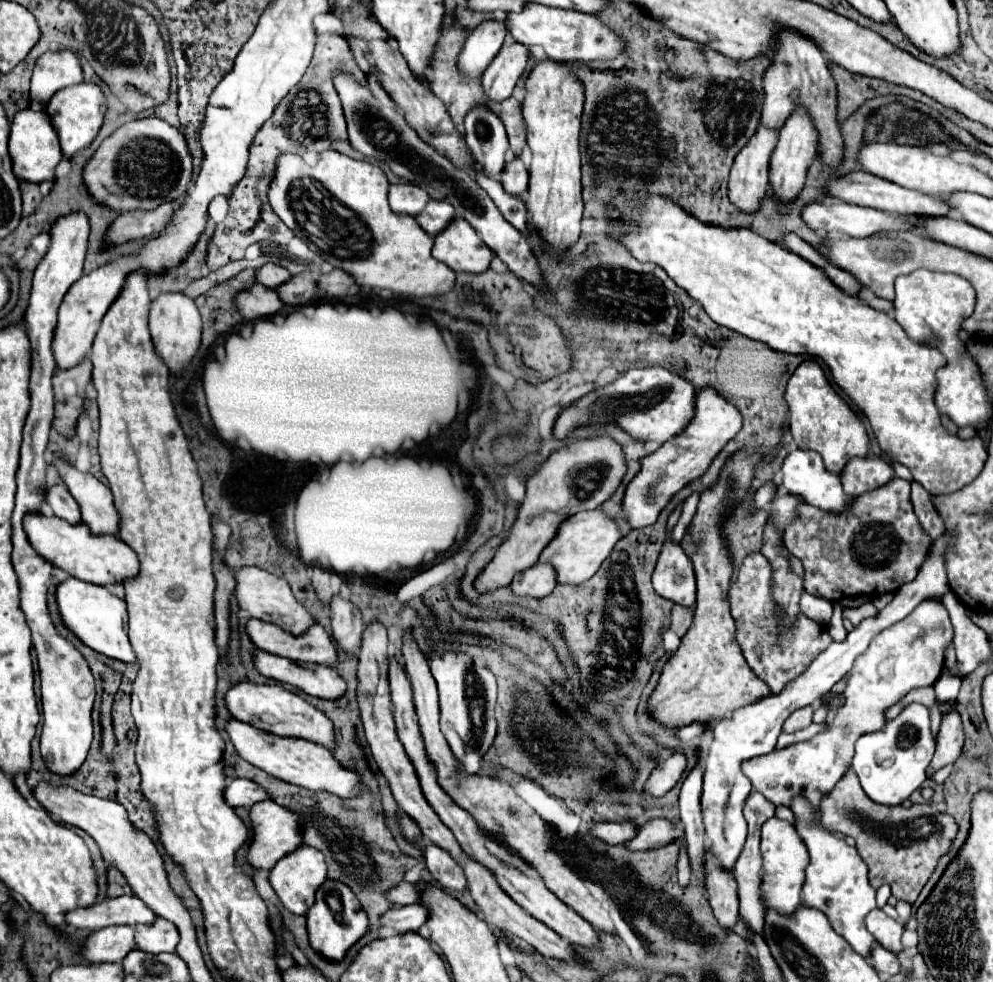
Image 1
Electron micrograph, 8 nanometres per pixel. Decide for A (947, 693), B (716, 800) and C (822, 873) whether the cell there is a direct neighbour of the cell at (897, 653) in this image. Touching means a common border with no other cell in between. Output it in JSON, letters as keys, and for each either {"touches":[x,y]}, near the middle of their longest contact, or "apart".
{"A":{"touches":[940,676]},"B":{"touches":[885,628]},"C":{"touches":[805,802]}}

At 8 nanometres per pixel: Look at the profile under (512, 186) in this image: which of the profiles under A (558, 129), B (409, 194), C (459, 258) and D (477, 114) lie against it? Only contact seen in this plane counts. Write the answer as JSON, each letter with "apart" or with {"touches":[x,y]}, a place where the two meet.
{"A":{"touches":[528,182]},"B":"apart","C":"apart","D":{"touches":[503,166]}}

